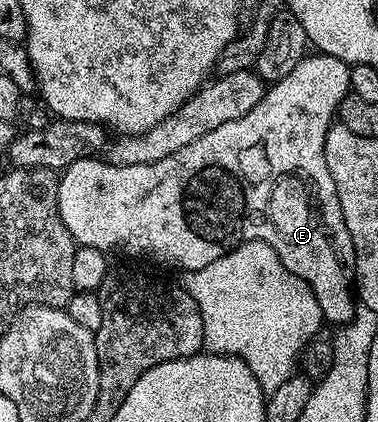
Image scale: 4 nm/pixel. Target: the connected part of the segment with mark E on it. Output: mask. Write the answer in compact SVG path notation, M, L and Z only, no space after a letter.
M319 51L305 55L282 79L271 82L264 90L264 97L242 119L230 119L230 123L222 123L222 127L214 127L214 131L206 131L202 139L194 139L194 143L186 143L182 151L174 151L174 155L166 155L166 159L158 159L158 163L149 165L109 165L107 160L93 155L83 157L67 165L58 177L58 211L62 223L70 231L72 240L77 246L89 245L95 249L111 251L121 249L124 253L133 253L136 257L149 257L152 261L161 261L172 269L191 271L201 269L218 259L222 259L231 249L243 241L261 241L270 247L282 259L282 267L298 279L302 279L314 291L314 299L318 299L318 307L322 307L325 322L332 327L339 327L355 315L358 308L357 298L354 296L354 282L356 280L356 256L354 243L350 239L350 231L346 231L346 219L342 219L342 203L338 203L338 187L334 187L334 178L326 167L326 135L328 128L338 117L338 110L342 99L350 92L350 66L348 62L331 57Z

